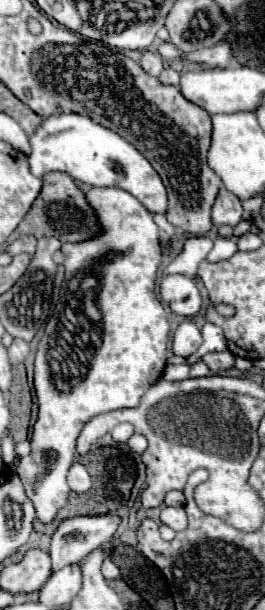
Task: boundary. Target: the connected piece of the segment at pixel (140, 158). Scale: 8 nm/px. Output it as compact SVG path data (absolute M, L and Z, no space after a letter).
M62 113L46 117L38 131L30 137L30 145L32 153L28 155L28 165L32 175L42 177L48 171L64 171L76 181L92 187L124 189L134 195L150 213L166 213L168 195L156 169L136 147L132 147L114 131L100 127L86 115Z

